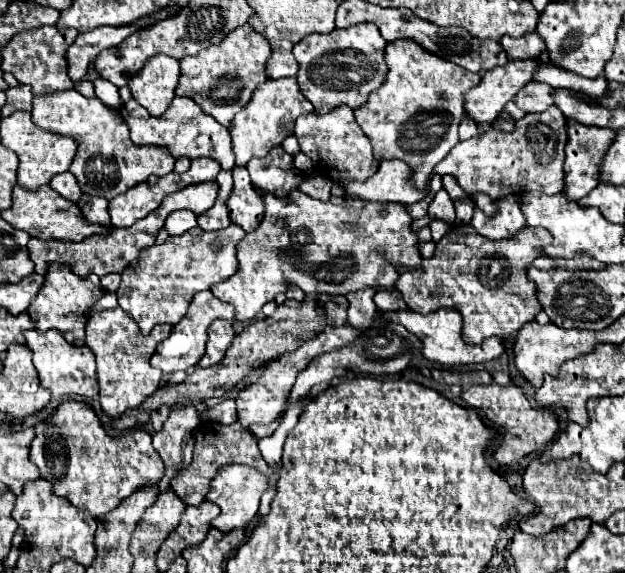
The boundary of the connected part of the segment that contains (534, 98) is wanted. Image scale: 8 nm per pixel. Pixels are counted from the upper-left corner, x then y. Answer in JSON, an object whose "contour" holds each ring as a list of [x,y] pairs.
{"contour":[[[529,82],[527,86],[523,86],[523,90],[519,90],[519,94],[515,96],[515,104],[519,108],[523,108],[525,112],[541,112],[547,110],[553,100],[551,100],[551,92],[553,88],[547,84],[539,84],[539,82]]]}

